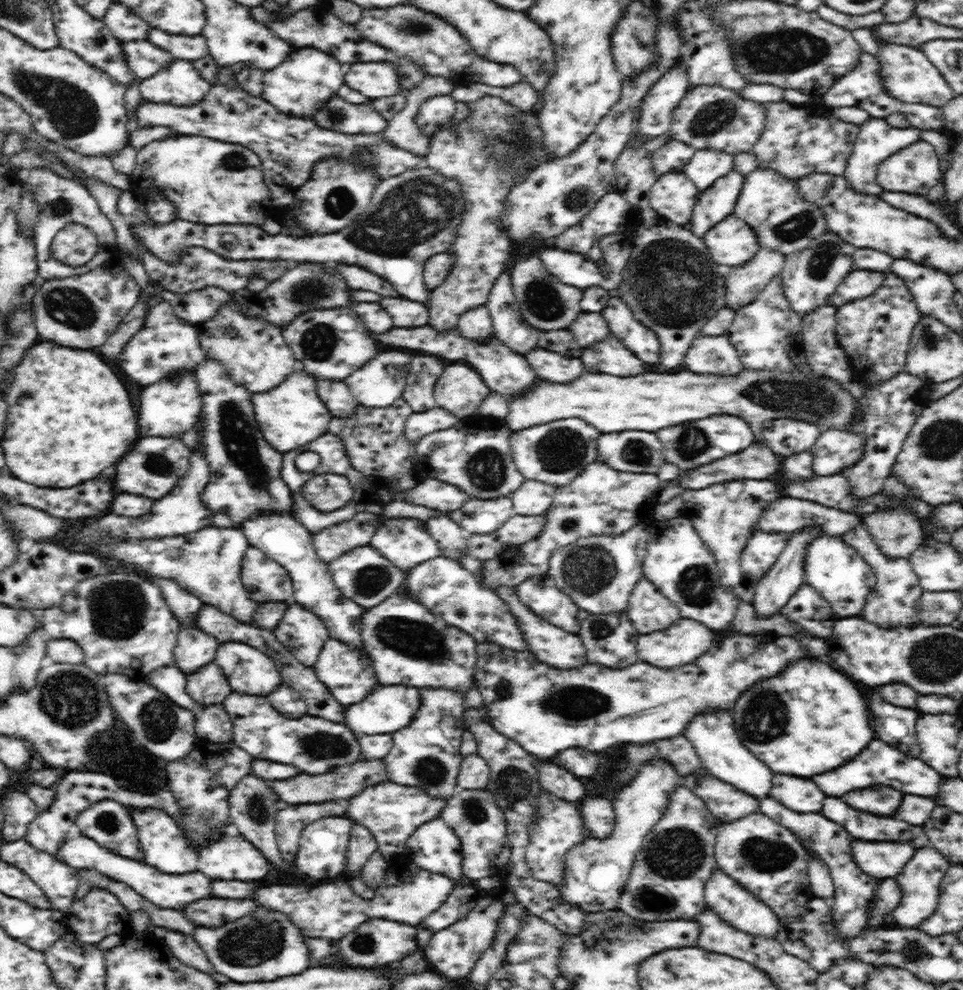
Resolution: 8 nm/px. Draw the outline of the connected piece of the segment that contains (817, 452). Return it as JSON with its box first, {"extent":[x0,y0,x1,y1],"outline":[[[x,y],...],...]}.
{"extent":[810,428,867,476],"outline":[[[836,428],[822,429],[819,439],[816,440],[815,446],[810,450],[813,456],[812,470],[815,476],[832,476],[844,472],[863,458],[866,446],[867,437],[863,432],[854,433]]]}

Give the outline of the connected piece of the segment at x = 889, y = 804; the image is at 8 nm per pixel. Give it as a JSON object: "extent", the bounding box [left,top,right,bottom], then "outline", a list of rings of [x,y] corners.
{"extent":[842,786,902,817],"outline":[[[888,786],[862,788],[856,792],[844,794],[842,800],[846,804],[852,804],[852,808],[856,808],[860,812],[868,812],[874,816],[894,817],[902,802],[902,791],[888,788]]]}

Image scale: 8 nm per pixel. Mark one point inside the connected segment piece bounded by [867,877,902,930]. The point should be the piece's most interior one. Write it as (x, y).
(888, 893)

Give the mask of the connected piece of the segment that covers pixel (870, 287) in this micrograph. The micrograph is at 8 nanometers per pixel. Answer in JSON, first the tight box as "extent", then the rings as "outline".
{"extent":[828,270,885,308],"outline":[[[854,270],[850,272],[843,283],[839,284],[834,294],[828,298],[828,305],[836,308],[849,301],[860,300],[874,295],[879,286],[882,286],[885,273],[869,272],[868,270]]]}

